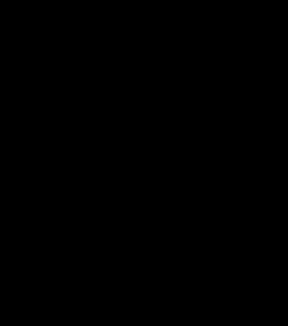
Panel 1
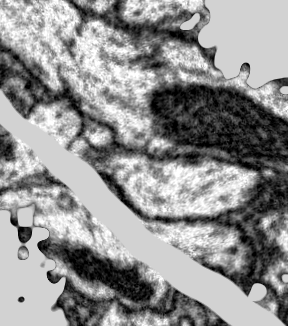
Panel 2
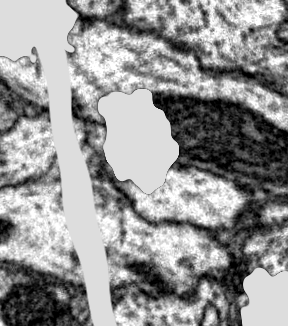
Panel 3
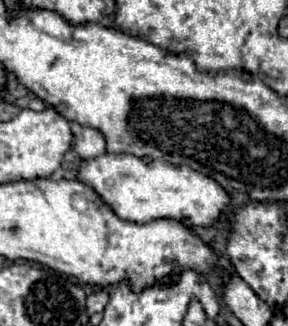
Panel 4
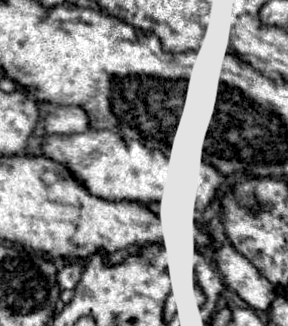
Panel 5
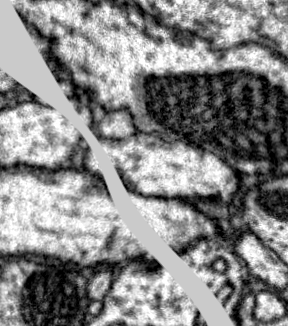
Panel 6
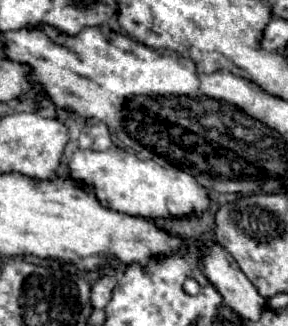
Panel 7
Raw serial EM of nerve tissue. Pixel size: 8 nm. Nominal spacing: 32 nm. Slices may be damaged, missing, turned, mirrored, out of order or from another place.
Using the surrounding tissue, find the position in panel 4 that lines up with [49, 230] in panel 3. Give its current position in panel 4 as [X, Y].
[64, 232]

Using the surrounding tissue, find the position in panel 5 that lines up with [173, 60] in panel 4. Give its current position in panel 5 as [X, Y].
[142, 38]

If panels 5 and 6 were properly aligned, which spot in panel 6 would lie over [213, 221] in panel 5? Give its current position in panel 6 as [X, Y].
[239, 220]

